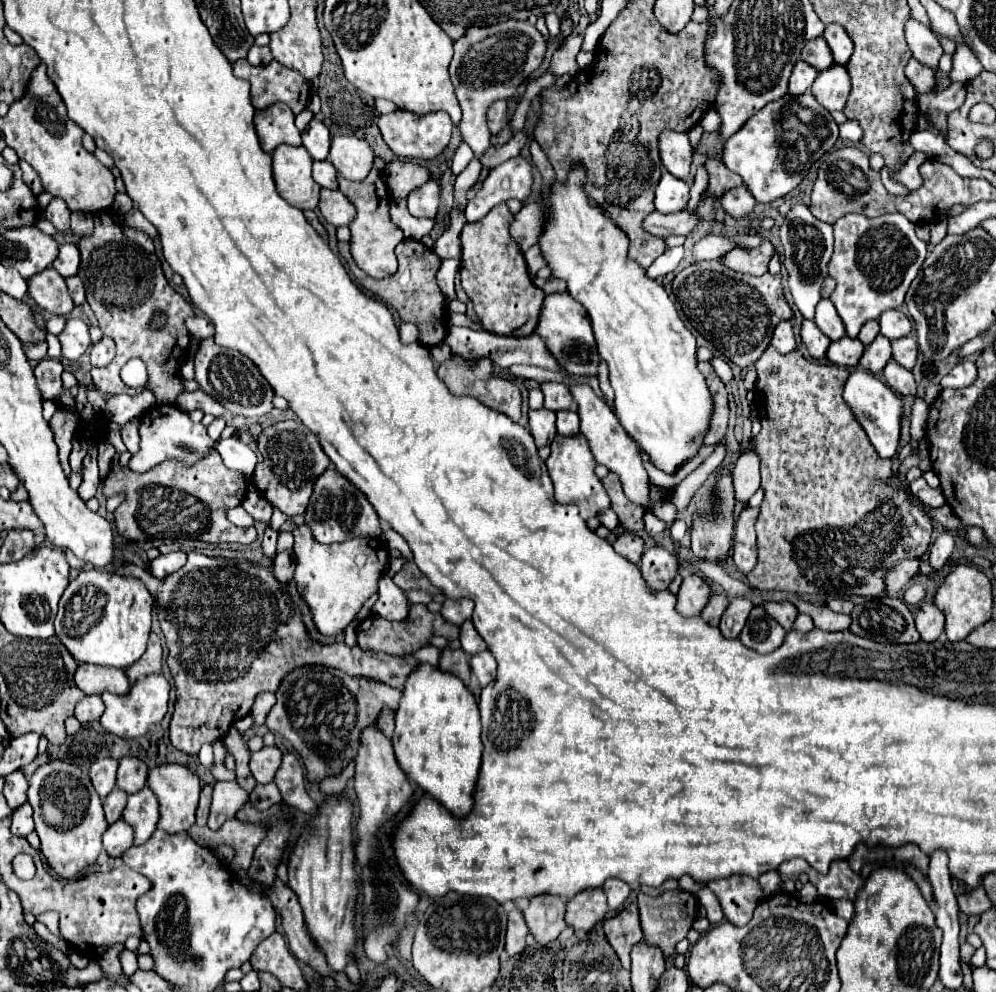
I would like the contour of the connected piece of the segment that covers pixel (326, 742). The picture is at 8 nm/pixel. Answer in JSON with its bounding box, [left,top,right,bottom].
[266,666,400,782]

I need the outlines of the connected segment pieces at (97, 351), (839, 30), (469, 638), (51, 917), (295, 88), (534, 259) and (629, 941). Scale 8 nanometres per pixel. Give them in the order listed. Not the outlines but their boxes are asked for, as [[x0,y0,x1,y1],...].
[[92,336,114,366],[824,24,852,64],[460,620,486,654],[36,911,64,940],[232,60,310,114],[524,244,546,274],[604,904,642,968]]

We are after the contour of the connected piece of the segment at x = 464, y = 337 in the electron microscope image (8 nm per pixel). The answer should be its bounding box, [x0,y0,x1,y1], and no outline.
[444,326,568,374]

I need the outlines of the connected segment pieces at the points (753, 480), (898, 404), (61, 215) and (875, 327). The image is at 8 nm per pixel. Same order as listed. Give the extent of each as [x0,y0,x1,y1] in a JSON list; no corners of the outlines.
[[732,452,760,504],[844,370,902,458],[44,198,70,230],[858,320,880,346]]

